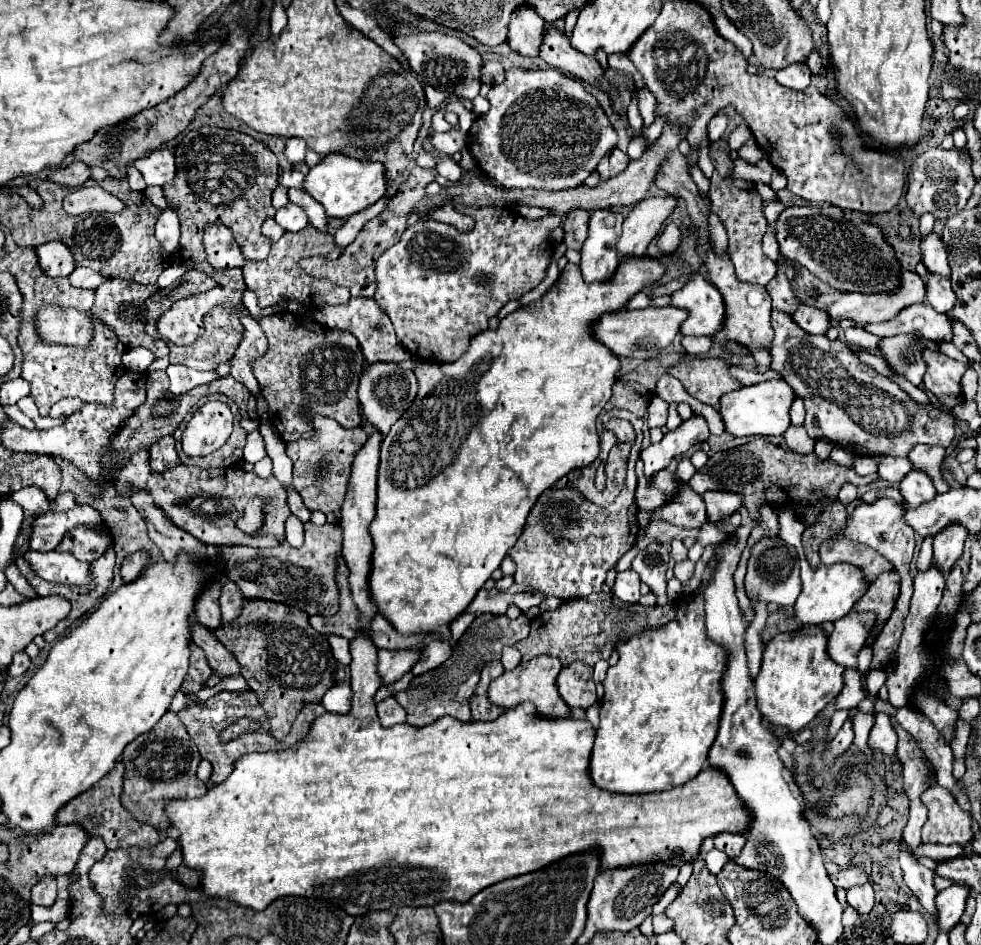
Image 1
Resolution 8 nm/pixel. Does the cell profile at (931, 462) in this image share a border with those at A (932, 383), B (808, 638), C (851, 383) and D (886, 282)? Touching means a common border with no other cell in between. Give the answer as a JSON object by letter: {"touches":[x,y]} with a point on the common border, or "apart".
{"A":"apart","B":"apart","C":{"touches":[925,444]},"D":"apart"}

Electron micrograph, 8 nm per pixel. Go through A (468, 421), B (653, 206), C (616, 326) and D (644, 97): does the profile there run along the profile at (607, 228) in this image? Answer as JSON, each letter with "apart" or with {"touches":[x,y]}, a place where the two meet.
{"A":{"touches":[598,281]},"B":{"touches":[618,240]},"C":"apart","D":"apart"}

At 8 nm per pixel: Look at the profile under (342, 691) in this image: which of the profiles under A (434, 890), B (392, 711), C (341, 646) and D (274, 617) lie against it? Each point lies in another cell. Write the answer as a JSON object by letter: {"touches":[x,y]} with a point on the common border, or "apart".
{"A":{"touches":[349,702]},"B":"apart","C":"apart","D":{"touches":[325,692]}}

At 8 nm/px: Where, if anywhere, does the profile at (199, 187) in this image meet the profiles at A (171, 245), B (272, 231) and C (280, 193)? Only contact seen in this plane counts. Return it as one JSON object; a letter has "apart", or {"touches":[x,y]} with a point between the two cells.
{"A":{"touches":[180,227]},"B":{"touches":[261,229]},"C":{"touches":[271,197]}}

